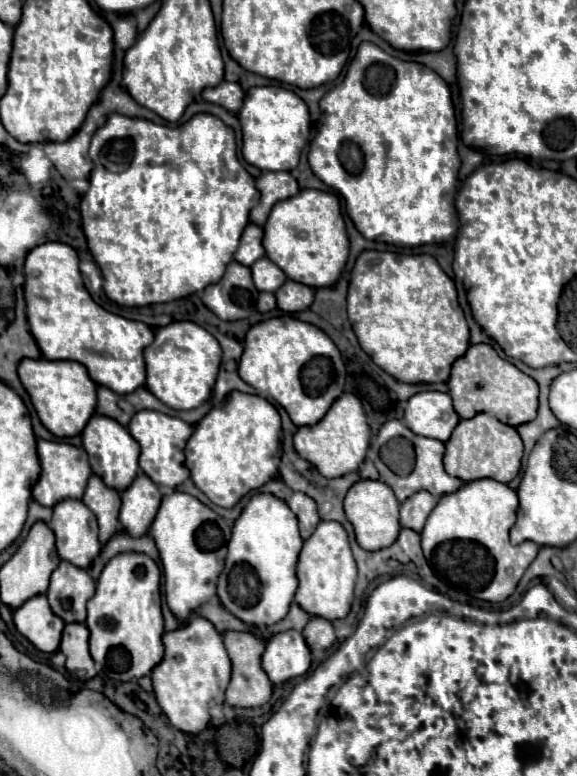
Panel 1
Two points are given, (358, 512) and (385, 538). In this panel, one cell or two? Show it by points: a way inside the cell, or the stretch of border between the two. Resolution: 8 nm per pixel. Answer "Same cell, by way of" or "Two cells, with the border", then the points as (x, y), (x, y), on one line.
Same cell, by way of (385, 524)

